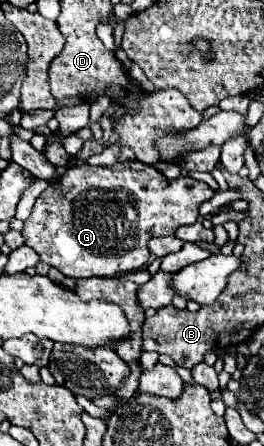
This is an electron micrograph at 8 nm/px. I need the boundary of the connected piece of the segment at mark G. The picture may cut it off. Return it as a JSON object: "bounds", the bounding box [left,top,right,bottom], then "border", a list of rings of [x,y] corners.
{"bounds":[21,161,213,277],"border":[[[125,161],[125,163],[117,163],[113,167],[93,167],[93,165],[77,165],[77,167],[69,167],[69,171],[57,181],[57,183],[51,183],[35,201],[33,205],[33,211],[31,211],[31,217],[25,221],[25,227],[21,231],[21,235],[25,237],[25,245],[29,245],[31,249],[35,249],[41,257],[43,263],[51,265],[51,267],[57,267],[61,273],[65,273],[67,277],[117,277],[117,275],[123,275],[123,273],[129,273],[129,271],[137,271],[141,269],[147,261],[149,261],[149,249],[147,249],[147,241],[151,237],[157,237],[157,235],[173,235],[177,227],[181,225],[191,225],[197,221],[197,213],[199,213],[199,205],[209,201],[213,197],[213,189],[189,175],[181,175],[177,179],[167,179],[163,173],[159,173],[155,167],[151,165],[145,165],[141,161]]]}

